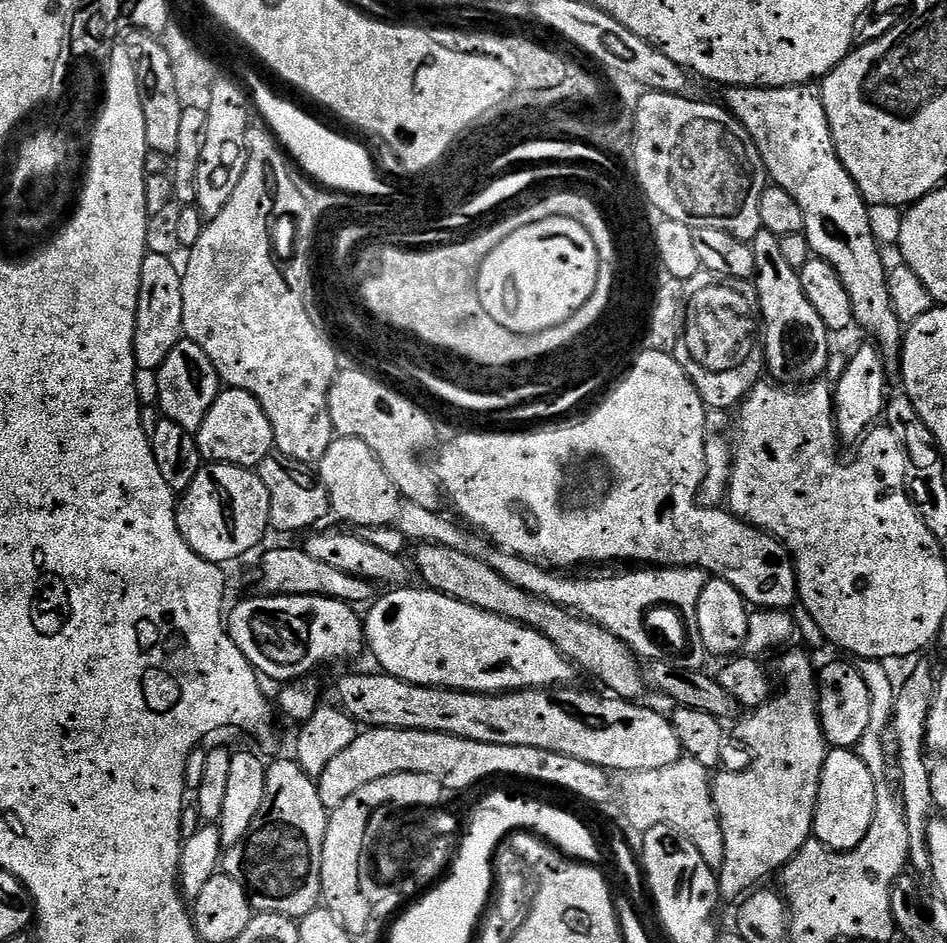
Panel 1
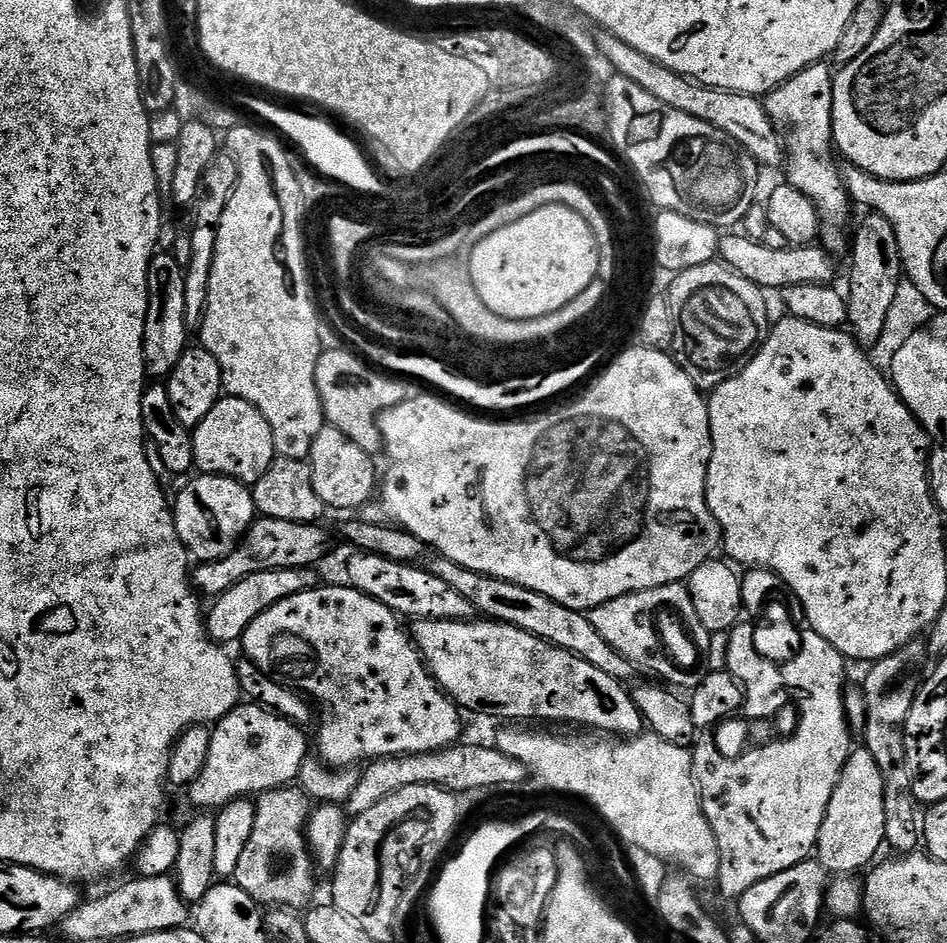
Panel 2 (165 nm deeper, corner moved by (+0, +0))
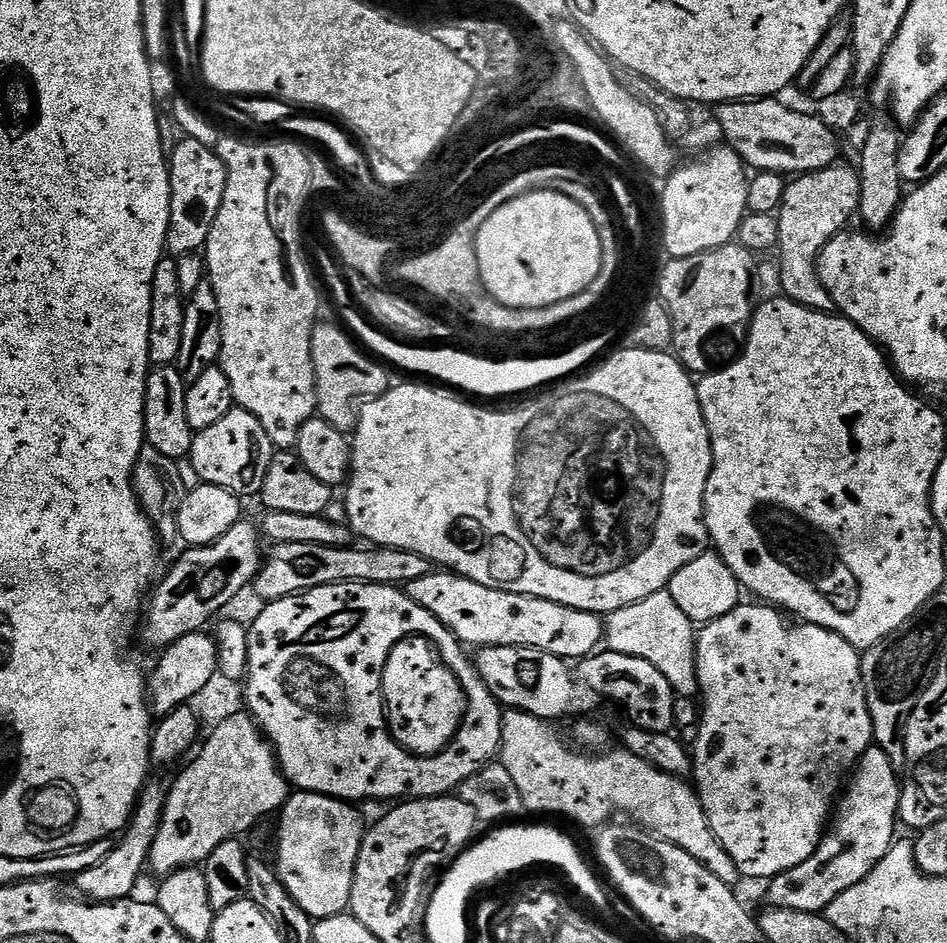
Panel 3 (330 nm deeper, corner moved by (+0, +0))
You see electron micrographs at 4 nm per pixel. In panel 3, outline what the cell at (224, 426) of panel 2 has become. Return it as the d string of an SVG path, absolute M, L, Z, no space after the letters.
M236 406L226 414L226 418L193 435L190 461L197 481L222 486L222 490L230 490L236 496L247 498L255 497L262 490L273 455L274 449L266 430L262 430L262 422L258 422L258 418L254 418L254 414L245 408Z

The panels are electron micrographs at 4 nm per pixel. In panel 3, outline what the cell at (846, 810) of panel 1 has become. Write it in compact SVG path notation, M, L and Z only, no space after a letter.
M875 746L867 748L847 781L844 801L842 796L838 804L840 817L836 825L834 820L814 854L810 854L802 866L794 866L794 870L786 870L767 881L767 903L773 908L820 914L838 898L838 894L850 890L850 886L858 886L858 882L886 858L897 839L901 783L898 769L883 750Z

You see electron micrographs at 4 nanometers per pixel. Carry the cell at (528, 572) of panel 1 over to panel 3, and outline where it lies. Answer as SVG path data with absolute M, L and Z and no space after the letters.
M666 590L650 594L650 598L642 598L642 602L622 606L622 610L607 613L604 620L607 651L630 654L630 658L642 658L642 662L650 662L650 666L654 666L654 670L661 672L666 682L670 682L673 692L679 697L695 697L699 693L696 678L697 635L692 620L678 610L678 602L674 602Z

